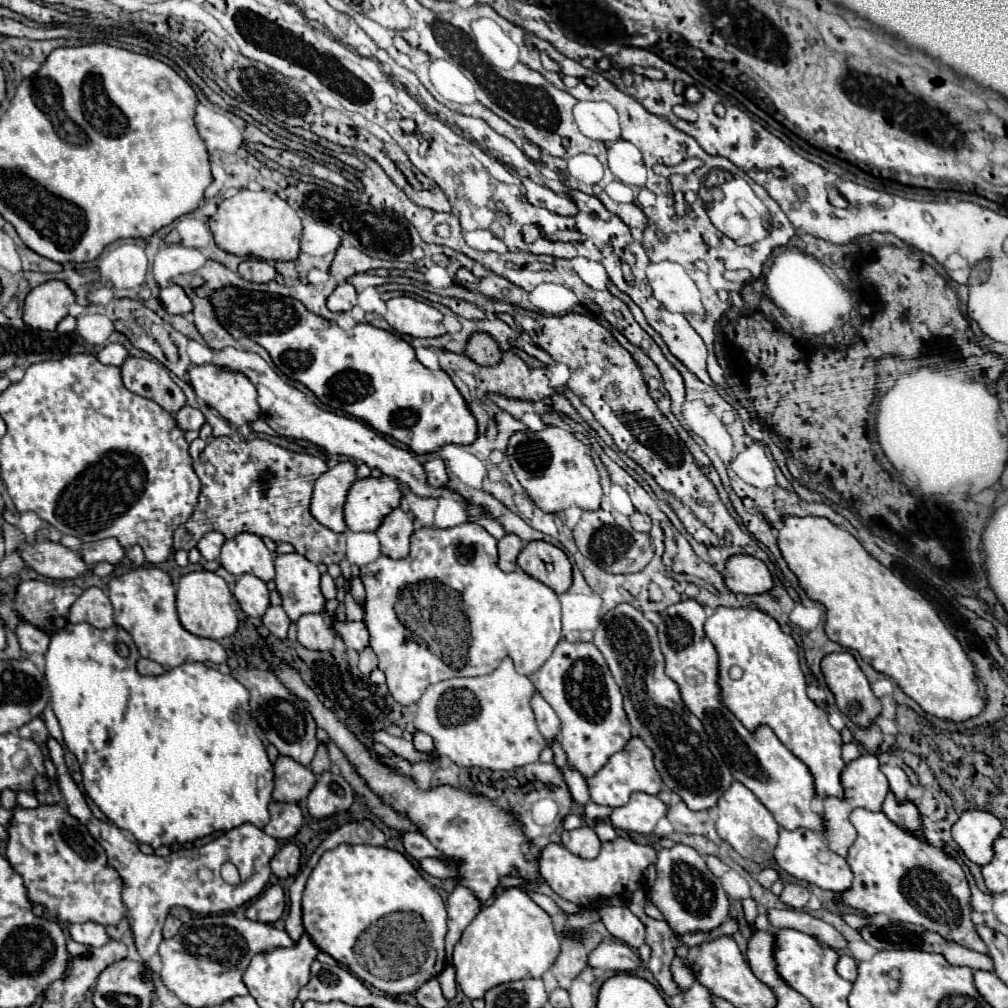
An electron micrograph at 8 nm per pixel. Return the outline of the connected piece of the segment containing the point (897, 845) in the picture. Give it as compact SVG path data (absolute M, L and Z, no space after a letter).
M854 809L852 811L852 825L858 831L858 837L854 845L850 847L850 853L846 857L848 867L854 873L852 887L846 889L836 897L836 903L844 903L856 911L876 915L884 913L890 917L890 921L906 921L914 925L922 925L926 931L934 931L942 935L948 941L954 941L958 945L964 945L972 951L986 953L984 941L980 941L980 935L974 929L974 923L970 919L972 915L972 893L966 881L966 875L960 867L960 863L950 857L944 849L930 845L926 839L916 837L914 833L908 833L908 829L900 829L896 823L888 821L888 817L882 811L862 811Z

